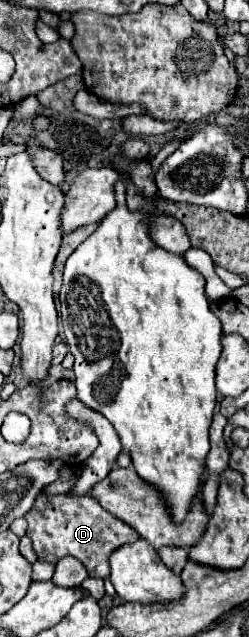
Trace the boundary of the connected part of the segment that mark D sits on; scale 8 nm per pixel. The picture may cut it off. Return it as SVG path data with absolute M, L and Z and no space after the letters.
M40 492L32 510L24 518L28 520L26 536L32 540L32 548L40 560L56 564L64 556L74 556L94 578L108 578L108 556L122 544L136 542L140 538L132 526L108 514L90 494L48 496Z

